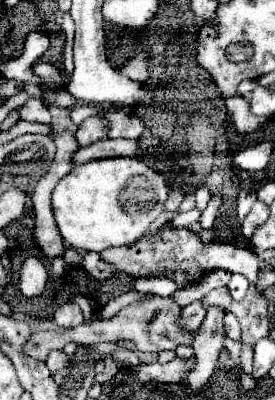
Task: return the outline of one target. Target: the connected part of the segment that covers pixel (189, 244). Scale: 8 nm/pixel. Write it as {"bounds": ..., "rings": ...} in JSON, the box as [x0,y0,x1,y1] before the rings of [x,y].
{"bounds":[101,222,259,286],"rings":[[[169,222],[161,228],[159,234],[149,234],[133,242],[133,246],[119,246],[119,248],[107,248],[101,254],[107,262],[115,264],[121,272],[127,272],[133,278],[139,276],[167,276],[179,284],[187,284],[189,280],[199,280],[209,270],[229,270],[239,272],[247,276],[251,286],[257,286],[259,280],[259,260],[255,252],[247,248],[237,248],[233,244],[219,244],[209,242],[203,244],[197,234],[189,232],[187,228],[173,228]]]}

